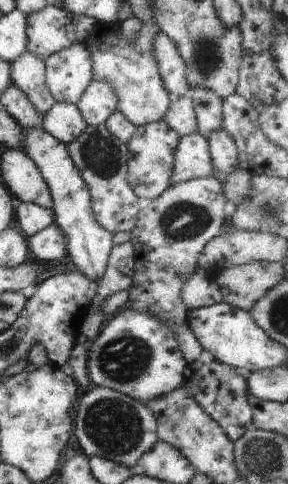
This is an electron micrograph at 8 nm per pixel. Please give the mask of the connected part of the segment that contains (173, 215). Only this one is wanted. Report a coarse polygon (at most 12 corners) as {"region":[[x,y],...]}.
{"region":[[211,176],[143,202],[124,306],[164,323],[186,363],[203,350],[180,290],[227,200]]}

